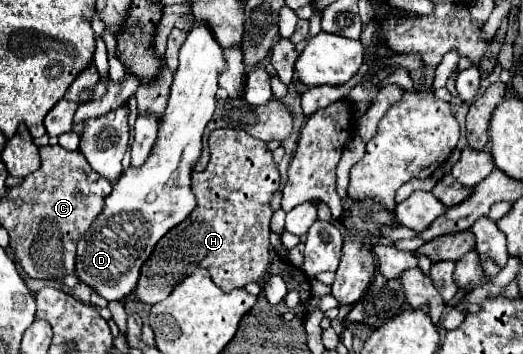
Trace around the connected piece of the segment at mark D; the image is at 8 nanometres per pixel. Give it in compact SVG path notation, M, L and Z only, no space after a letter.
M195 22L179 52L179 68L173 74L171 94L151 156L139 170L125 170L113 184L103 212L77 248L77 270L81 282L97 290L105 300L123 300L135 290L139 270L155 244L175 224L183 222L195 208L191 192L191 170L201 154L201 136L215 112L219 76L227 68L221 44L207 22Z

